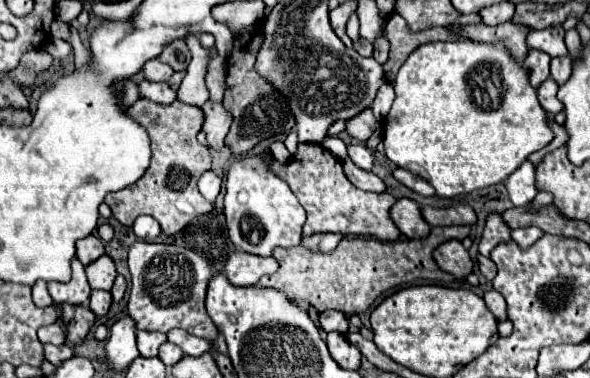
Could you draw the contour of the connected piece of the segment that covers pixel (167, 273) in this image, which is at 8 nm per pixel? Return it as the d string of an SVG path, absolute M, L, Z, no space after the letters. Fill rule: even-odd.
M136 241L128 251L128 267L132 275L128 313L134 317L136 329L168 333L170 329L180 327L208 341L218 337L218 329L204 309L208 281L214 277L214 269L204 257L176 245Z

